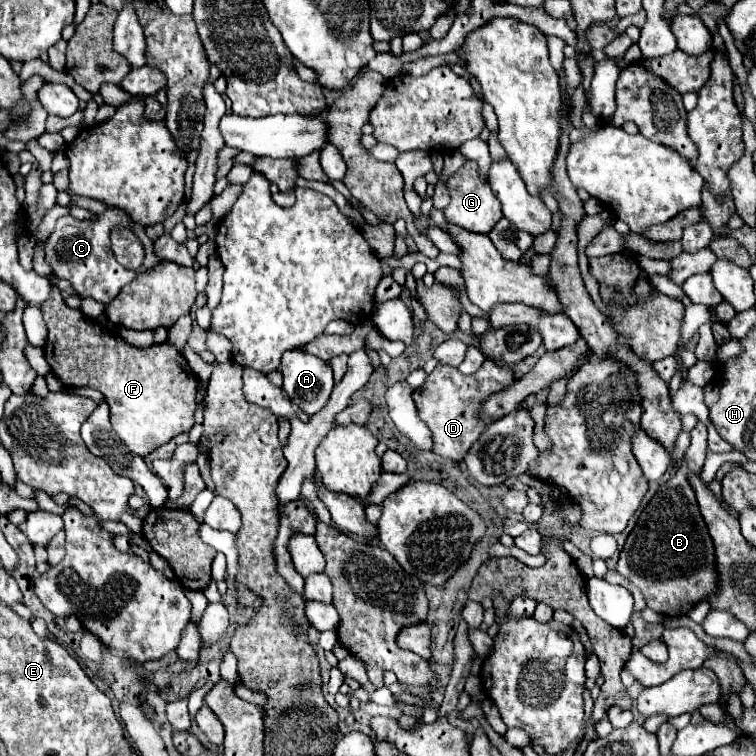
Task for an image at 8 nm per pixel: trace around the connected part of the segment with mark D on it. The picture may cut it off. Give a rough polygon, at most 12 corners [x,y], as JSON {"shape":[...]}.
{"shape":[[489,360],[475,374],[437,366],[413,392],[433,452],[463,460],[485,430],[483,398],[513,380]]}

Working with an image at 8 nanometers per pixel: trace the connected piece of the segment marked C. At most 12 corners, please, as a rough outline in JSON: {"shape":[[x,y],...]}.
{"shape":[[125,210],[63,216],[45,260],[79,298],[107,304],[137,276],[111,252],[111,230],[131,228],[145,248],[139,274],[161,262]]}

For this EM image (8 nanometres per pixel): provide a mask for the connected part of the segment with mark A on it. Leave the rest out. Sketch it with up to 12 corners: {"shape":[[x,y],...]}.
{"shape":[[301,350],[281,358],[283,390],[309,416],[327,404],[333,370]]}

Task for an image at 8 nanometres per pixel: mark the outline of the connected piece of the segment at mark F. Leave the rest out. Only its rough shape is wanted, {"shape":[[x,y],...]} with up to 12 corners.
{"shape":[[55,286],[43,350],[67,388],[103,392],[145,456],[193,428],[197,376],[167,342],[135,348]]}

